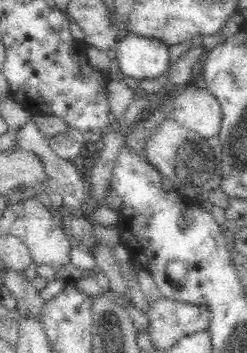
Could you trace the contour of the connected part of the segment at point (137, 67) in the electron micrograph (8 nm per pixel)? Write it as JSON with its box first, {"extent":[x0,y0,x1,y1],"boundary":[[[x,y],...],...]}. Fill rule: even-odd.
{"extent":[115,32,169,79],"boundary":[[[125,32],[115,47],[120,71],[133,79],[155,79],[167,75],[169,46],[160,40]]]}

